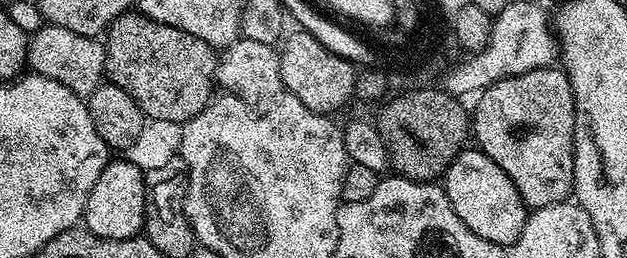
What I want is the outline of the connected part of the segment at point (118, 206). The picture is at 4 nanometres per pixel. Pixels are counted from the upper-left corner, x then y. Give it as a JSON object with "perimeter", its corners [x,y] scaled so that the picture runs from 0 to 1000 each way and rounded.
{"perimeter":[[[179,616],[139,760],[129,841],[140,899],[175,930],[212,930],[230,895],[234,849],[234,702],[230,655],[209,620]]]}

